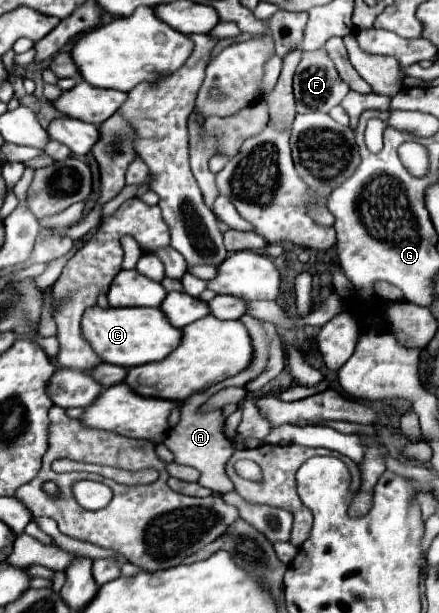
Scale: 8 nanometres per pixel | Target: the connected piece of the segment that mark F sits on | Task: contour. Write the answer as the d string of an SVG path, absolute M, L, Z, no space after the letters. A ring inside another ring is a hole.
M325 48L303 52L293 78L297 112L329 112L349 92Z

